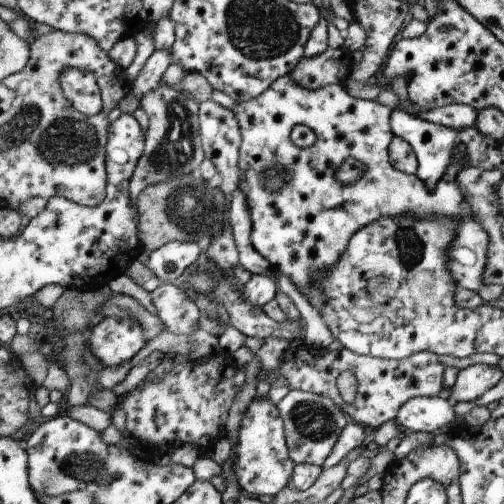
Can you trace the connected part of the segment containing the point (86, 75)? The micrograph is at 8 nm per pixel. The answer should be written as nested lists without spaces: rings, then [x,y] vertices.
[[[69,67],[61,74],[62,89],[75,108],[87,116],[98,115],[104,100],[94,70]]]

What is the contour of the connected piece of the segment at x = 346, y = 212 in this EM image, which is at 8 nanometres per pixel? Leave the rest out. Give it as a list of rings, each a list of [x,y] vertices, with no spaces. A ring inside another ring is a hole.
[[[290,74],[277,79],[262,95],[247,102],[240,103],[223,91],[215,91],[213,100],[237,114],[242,130],[239,164],[245,164],[245,168],[241,168],[238,188],[244,191],[248,200],[253,246],[269,260],[275,270],[294,283],[315,310],[319,311],[326,305],[322,293],[322,273],[342,258],[355,231],[383,217],[406,214],[414,219],[459,216],[460,223],[454,239],[446,248],[446,268],[457,289],[477,292],[483,285],[481,275],[488,234],[470,214],[470,205],[466,203],[462,190],[454,181],[458,166],[449,165],[441,178],[430,187],[423,184],[416,174],[408,175],[393,168],[388,160],[388,144],[394,137],[389,124],[392,109],[376,100],[349,96],[343,84],[327,85],[314,91],[303,88]],[[298,125],[306,126],[316,136],[310,147],[299,148],[291,139],[292,132]],[[349,158],[363,163],[364,171],[354,183],[342,187],[341,181],[335,176],[335,170]]]

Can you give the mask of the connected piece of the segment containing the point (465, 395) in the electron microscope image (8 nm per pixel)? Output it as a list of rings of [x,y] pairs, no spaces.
[[[476,364],[459,369],[453,384],[448,388],[449,401],[453,404],[457,402],[471,402],[477,400],[483,392],[493,388],[502,372],[496,366]]]

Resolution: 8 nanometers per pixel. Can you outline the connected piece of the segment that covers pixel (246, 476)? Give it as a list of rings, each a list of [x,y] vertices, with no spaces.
[[[267,394],[265,397],[256,398],[245,411],[239,432],[235,447],[236,456],[231,458],[239,484],[251,497],[276,496],[288,486],[295,468],[288,449],[280,408],[269,400]]]

